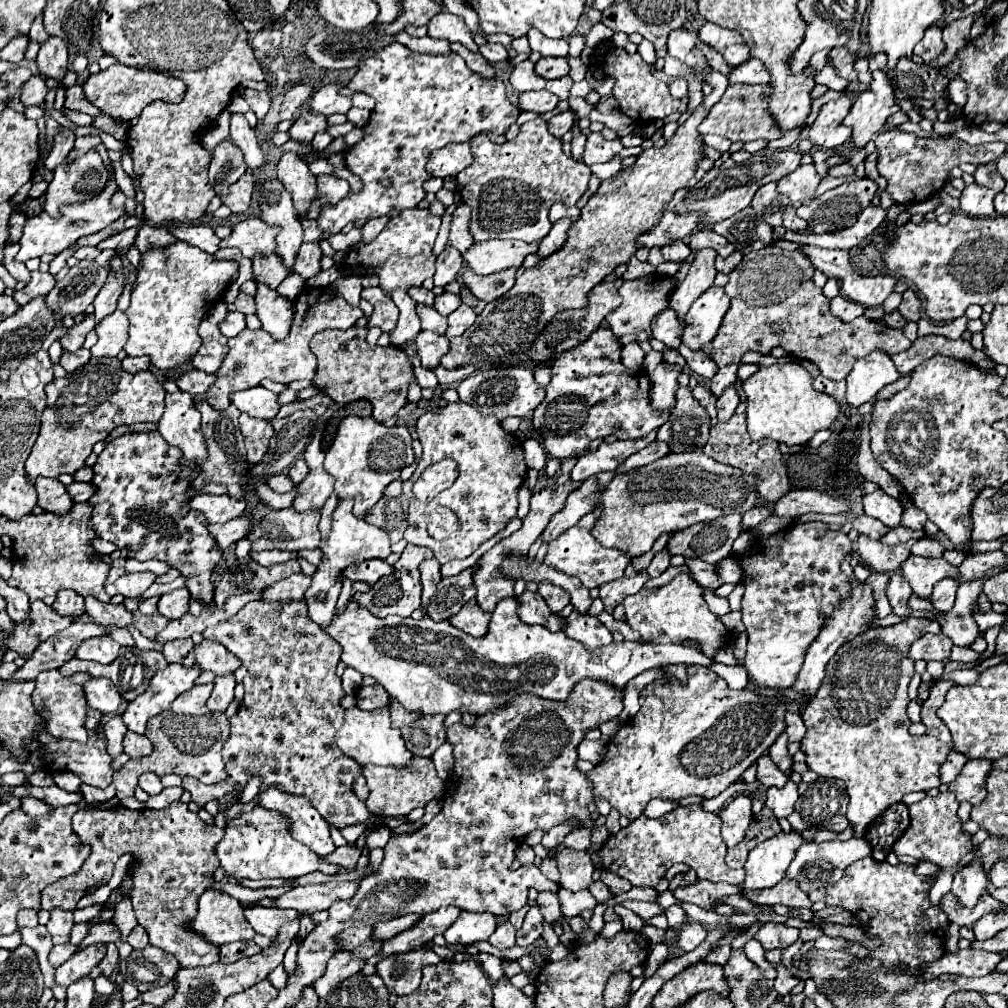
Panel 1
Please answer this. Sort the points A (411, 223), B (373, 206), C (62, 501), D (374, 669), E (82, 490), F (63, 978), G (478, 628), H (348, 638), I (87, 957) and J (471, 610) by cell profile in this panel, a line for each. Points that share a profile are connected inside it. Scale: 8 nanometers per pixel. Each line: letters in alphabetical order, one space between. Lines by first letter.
A
B
C
D H
E
F I
G J

